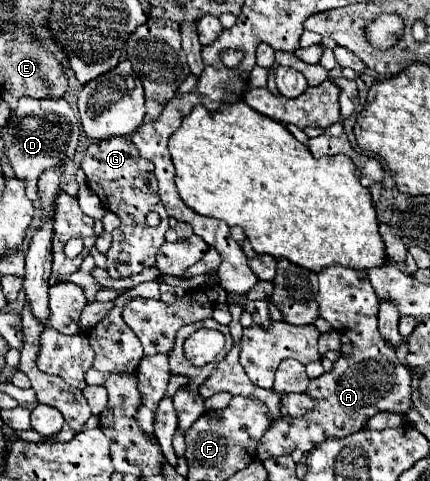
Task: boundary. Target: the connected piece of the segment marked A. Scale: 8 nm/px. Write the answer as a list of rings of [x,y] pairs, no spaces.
[[[330,265],[318,273],[320,289],[316,295],[318,313],[334,331],[344,333],[352,343],[350,359],[340,357],[330,373],[310,381],[308,395],[318,401],[316,411],[310,411],[306,419],[276,419],[270,429],[258,441],[256,457],[260,461],[278,455],[290,455],[294,449],[308,453],[326,439],[340,439],[366,427],[366,421],[380,411],[406,413],[410,401],[410,369],[402,367],[396,359],[396,351],[378,335],[378,297],[370,287],[364,271],[354,271],[338,265]]]

